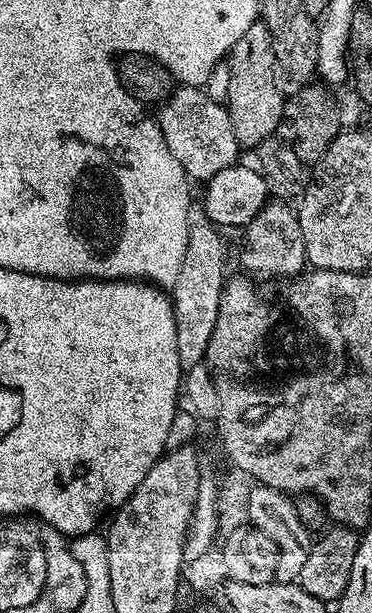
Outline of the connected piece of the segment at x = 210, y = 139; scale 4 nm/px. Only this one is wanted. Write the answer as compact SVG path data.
M194 85L173 88L170 96L159 106L158 124L162 135L166 139L166 147L170 147L170 155L178 159L178 163L184 168L193 182L207 183L218 171L237 164L242 146L236 142L234 127L228 118L228 110L223 104L210 99L203 88Z

